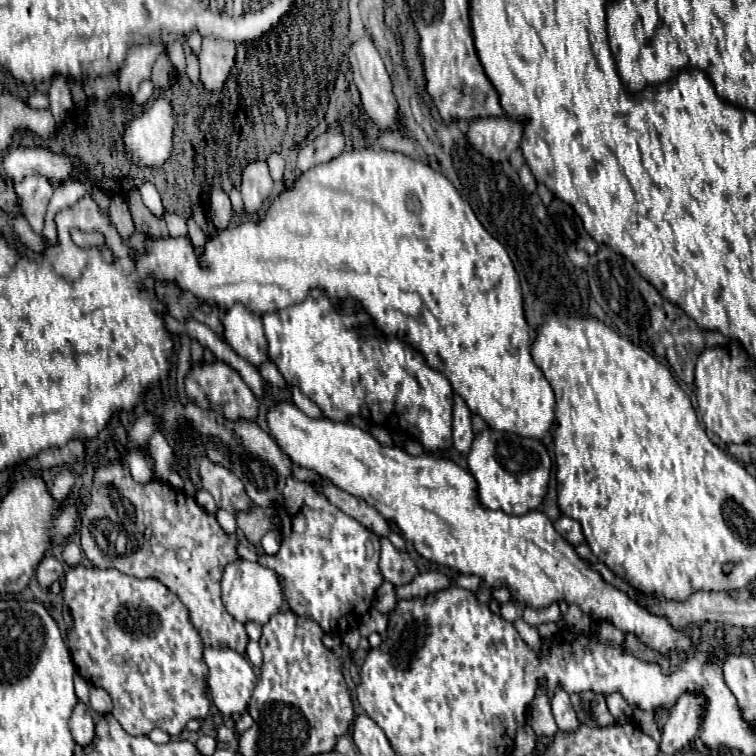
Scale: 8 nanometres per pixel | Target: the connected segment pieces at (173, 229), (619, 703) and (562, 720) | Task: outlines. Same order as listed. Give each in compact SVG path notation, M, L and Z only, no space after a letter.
M166 212L164 214L164 220L166 220L166 226L170 230L170 236L186 236L188 234L188 228L186 228L186 220L178 214L172 214L172 212Z
M610 692L608 698L606 698L606 702L608 702L608 710L610 710L610 714L614 716L616 722L624 724L624 722L628 722L628 720L632 718L632 708L630 708L628 702L620 696L620 692Z
M556 686L554 694L550 698L550 704L552 704L552 714L554 714L558 728L564 732L576 730L578 720L576 720L576 714L572 710L572 704L570 704L570 694L562 686Z

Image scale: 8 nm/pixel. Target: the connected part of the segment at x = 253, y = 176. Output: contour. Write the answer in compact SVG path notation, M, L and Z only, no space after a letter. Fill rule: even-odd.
M264 160L250 162L242 172L242 198L244 198L244 210L250 214L256 214L268 194L272 192L272 176L268 172L268 164Z

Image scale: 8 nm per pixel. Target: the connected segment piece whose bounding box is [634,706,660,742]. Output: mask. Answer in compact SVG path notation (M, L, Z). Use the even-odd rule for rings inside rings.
M634 706L634 722L648 734L652 736L656 742L660 742L660 730L656 726L656 720L654 720L654 712L652 710L640 710Z

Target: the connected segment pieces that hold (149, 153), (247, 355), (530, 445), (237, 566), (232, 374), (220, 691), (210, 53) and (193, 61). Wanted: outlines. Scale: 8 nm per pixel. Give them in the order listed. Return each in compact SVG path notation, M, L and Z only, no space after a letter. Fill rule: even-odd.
M156 98L154 104L124 132L124 150L140 166L160 166L172 154L176 118L170 100Z
M234 304L230 312L222 312L220 320L224 324L226 342L238 356L256 368L268 362L268 342L260 316L248 312L242 304Z
M492 428L482 430L474 438L468 454L468 466L478 482L480 504L490 510L502 510L516 516L536 510L542 504L552 470L550 454L540 440Z
M234 560L226 566L222 576L222 602L238 622L246 624L252 620L258 624L266 624L280 610L282 600L284 598L278 576L270 568L264 568L258 562L248 560Z
M216 360L214 364L194 364L192 372L186 376L186 394L188 398L204 410L214 410L222 414L226 420L236 422L236 420L256 420L258 418L258 400L252 394L252 390L244 384L240 374L230 368L226 362Z
M206 648L204 660L210 668L210 696L222 714L242 714L248 708L252 690L258 682L246 656L224 648Z
M202 40L200 50L200 82L206 90L222 90L232 66L235 65L236 46L226 40Z
M184 46L184 50L186 50L186 62L188 62L186 74L188 74L188 78L196 84L196 82L198 82L198 58L192 54L192 50L190 50L188 46Z

